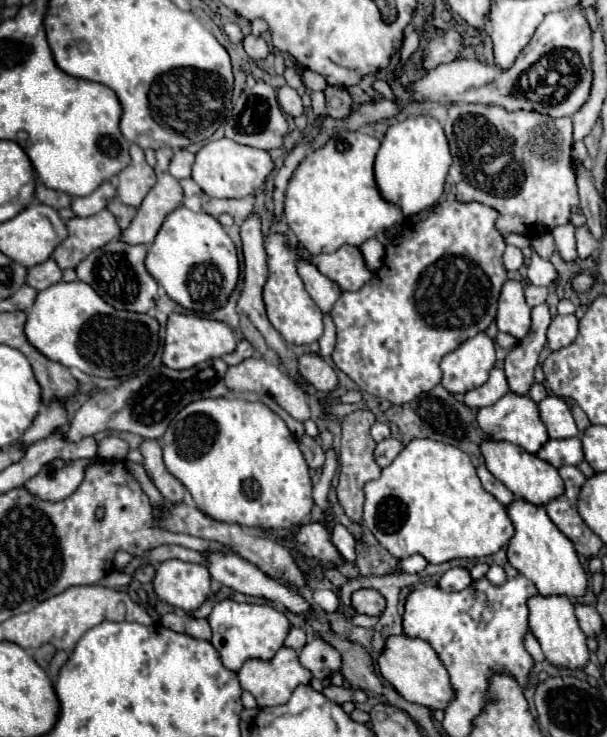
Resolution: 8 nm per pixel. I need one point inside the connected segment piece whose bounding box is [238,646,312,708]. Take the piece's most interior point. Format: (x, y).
(271, 682)

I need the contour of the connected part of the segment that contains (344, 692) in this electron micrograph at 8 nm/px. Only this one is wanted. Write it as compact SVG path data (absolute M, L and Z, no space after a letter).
M328 686L322 692L324 692L326 698L330 698L336 704L344 704L344 702L352 700L352 696L354 696L352 688L344 688L344 686Z

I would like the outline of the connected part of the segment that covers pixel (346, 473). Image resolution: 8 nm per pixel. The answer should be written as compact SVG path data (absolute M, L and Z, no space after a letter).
M356 410L344 418L342 430L342 450L340 450L340 482L338 482L338 500L352 520L362 522L362 504L364 504L364 484L380 476L380 466L374 462L376 442L370 436L370 426L376 422L370 410Z

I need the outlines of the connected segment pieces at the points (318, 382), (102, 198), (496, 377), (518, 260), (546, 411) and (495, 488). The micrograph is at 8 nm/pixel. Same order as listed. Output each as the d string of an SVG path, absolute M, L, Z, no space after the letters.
M304 354L298 358L300 376L320 392L330 392L336 388L336 372L318 354Z
M104 182L104 184L100 184L90 196L72 198L70 208L72 208L72 212L74 212L76 216L82 216L82 218L94 216L96 212L100 212L100 210L106 208L106 204L108 204L108 200L110 200L112 196L116 196L114 184L112 184L112 182Z
M492 368L488 380L464 394L464 404L470 408L482 408L482 406L492 406L498 398L502 398L508 392L508 382L502 372L502 368Z
M506 246L504 250L504 266L506 270L518 270L524 264L524 256L522 250L516 246Z
M546 396L540 404L540 418L548 428L548 436L550 438L572 438L578 436L578 428L576 422L572 418L572 412L568 408L568 404L558 398L558 396Z
M478 466L476 468L476 472L478 472L478 478L482 480L482 486L496 498L496 500L500 500L504 506L506 504L510 504L512 502L512 498L514 498L514 494L500 482L500 480L496 480L490 472L488 472L488 468L486 466Z

